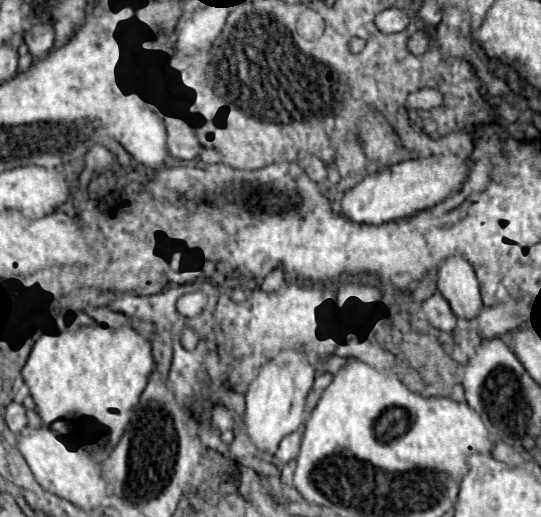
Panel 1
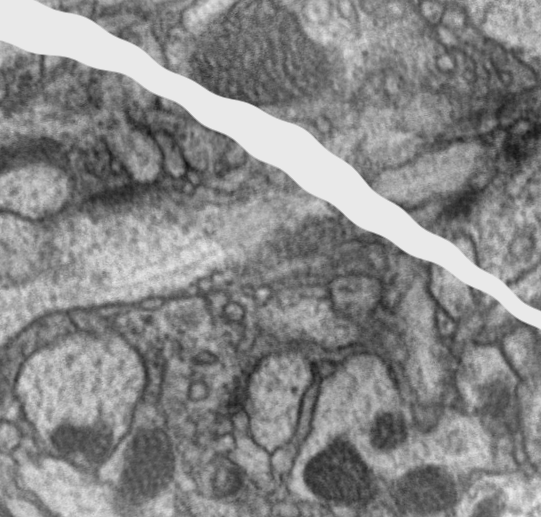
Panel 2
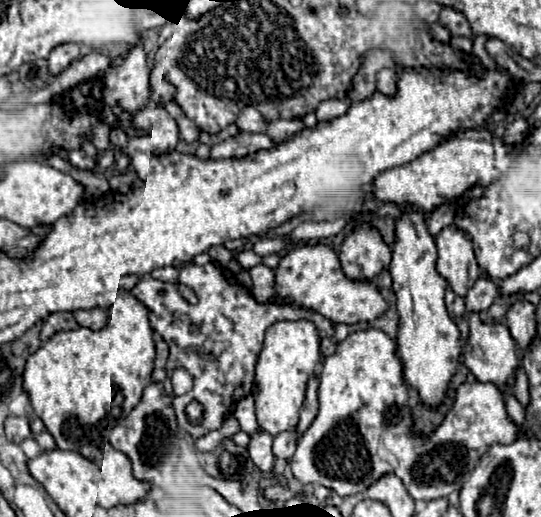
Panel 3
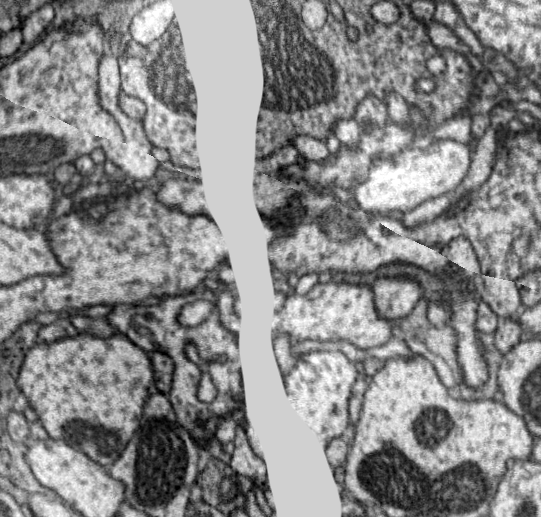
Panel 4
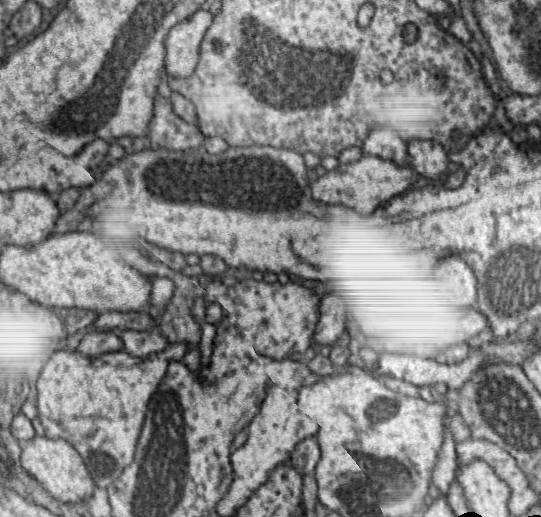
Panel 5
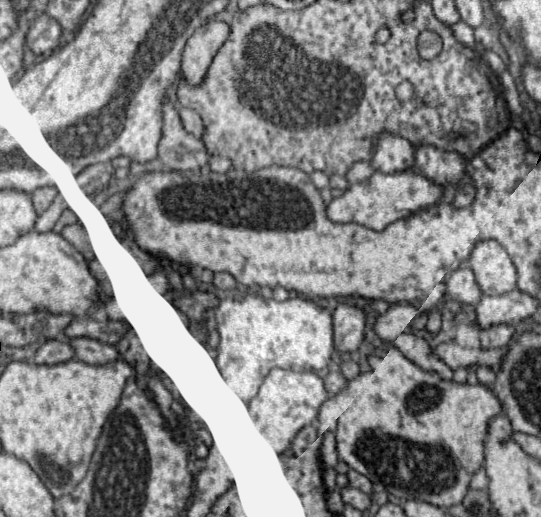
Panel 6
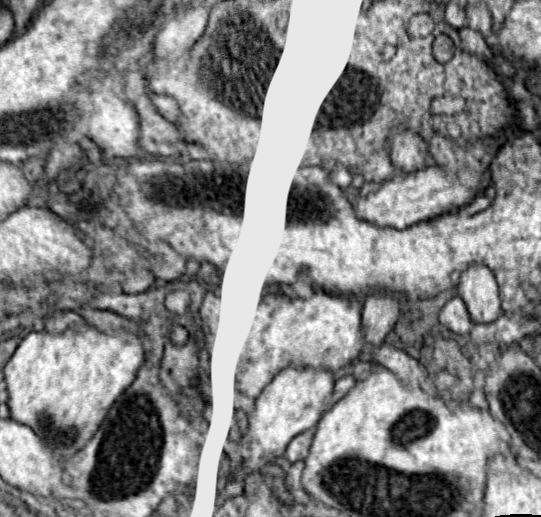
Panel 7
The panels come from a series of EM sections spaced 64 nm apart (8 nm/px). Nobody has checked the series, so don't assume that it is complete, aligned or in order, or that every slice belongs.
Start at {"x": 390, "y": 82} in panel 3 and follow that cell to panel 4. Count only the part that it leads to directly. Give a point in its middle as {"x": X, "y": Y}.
{"x": 397, "y": 109}

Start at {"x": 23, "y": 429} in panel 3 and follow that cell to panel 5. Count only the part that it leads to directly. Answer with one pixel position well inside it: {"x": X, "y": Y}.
{"x": 22, "y": 429}

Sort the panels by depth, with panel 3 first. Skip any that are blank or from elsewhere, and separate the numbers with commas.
3, 2, 4, 1, 7, 6, 5

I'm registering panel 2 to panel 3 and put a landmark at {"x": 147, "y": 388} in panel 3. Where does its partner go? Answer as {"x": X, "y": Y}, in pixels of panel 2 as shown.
{"x": 138, "y": 414}

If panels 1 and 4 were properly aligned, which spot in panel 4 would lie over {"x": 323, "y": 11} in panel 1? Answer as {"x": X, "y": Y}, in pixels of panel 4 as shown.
{"x": 325, "y": 0}

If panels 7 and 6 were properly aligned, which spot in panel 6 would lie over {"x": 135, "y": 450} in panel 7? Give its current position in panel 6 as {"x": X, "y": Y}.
{"x": 126, "y": 479}

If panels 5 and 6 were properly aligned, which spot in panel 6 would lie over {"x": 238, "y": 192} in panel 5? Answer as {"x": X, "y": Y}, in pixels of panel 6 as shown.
{"x": 247, "y": 212}

